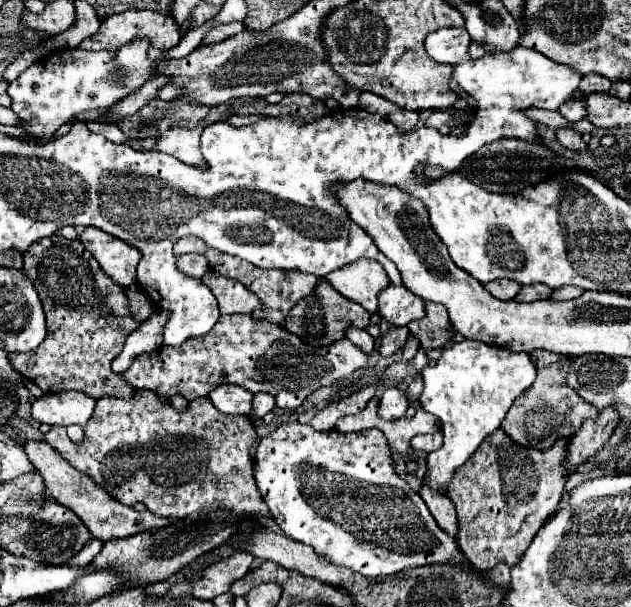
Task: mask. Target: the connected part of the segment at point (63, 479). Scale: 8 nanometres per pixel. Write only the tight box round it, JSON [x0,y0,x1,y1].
[23,441,169,541]

